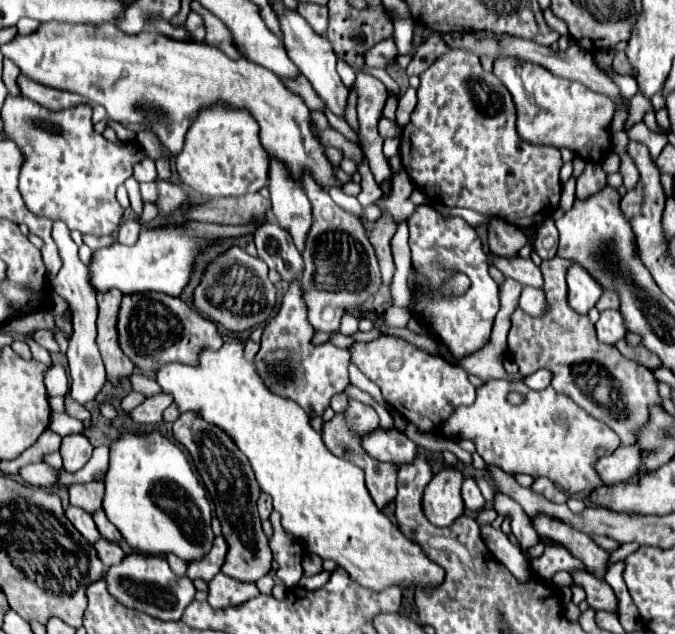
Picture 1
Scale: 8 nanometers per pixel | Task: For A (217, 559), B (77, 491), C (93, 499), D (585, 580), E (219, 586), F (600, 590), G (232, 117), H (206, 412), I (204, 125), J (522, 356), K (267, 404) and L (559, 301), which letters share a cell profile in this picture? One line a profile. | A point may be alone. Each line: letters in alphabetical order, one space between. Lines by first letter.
A
B C
D F
E
G I
H K
J L

